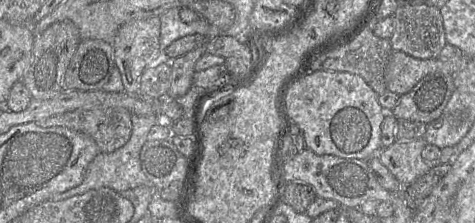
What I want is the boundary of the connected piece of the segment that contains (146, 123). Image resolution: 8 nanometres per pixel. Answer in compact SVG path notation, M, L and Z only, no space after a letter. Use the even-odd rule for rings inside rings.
M131 115L132 133L128 142L121 148L111 153L99 153L88 165L82 182L63 193L52 196L48 201L57 202L68 199L70 197L83 194L87 191L109 188L114 191L124 192L138 186L154 187L153 183L146 177L141 168L140 151L143 145L148 141L147 135L150 129L159 122L156 115L138 116Z

